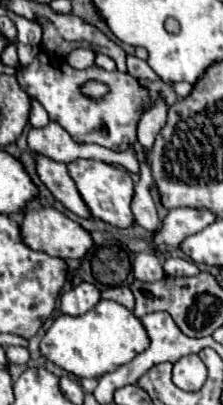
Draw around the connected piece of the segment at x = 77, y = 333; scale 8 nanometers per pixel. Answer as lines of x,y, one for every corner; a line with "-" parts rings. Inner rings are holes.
100,299
96,307
84,315
60,315
42,337
40,353
60,369
82,379
100,377
114,371
116,367
134,359
140,351
144,351
144,347
148,347
148,335
142,323
124,305

